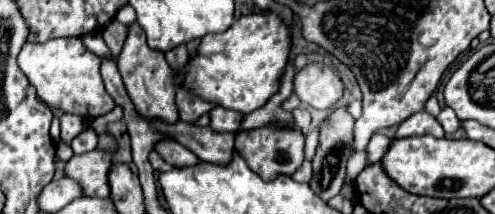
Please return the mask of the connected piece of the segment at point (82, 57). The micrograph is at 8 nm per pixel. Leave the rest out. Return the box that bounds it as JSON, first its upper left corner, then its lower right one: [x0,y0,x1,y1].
[19,38,115,118]

